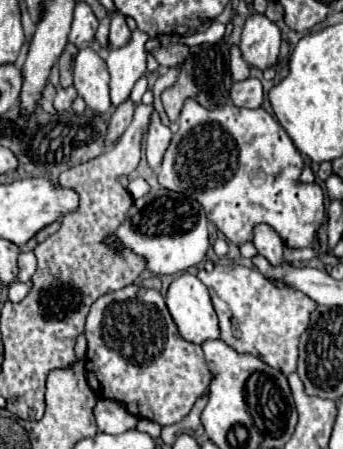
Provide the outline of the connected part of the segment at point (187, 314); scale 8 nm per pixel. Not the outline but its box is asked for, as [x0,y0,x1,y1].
[165,272,219,344]

